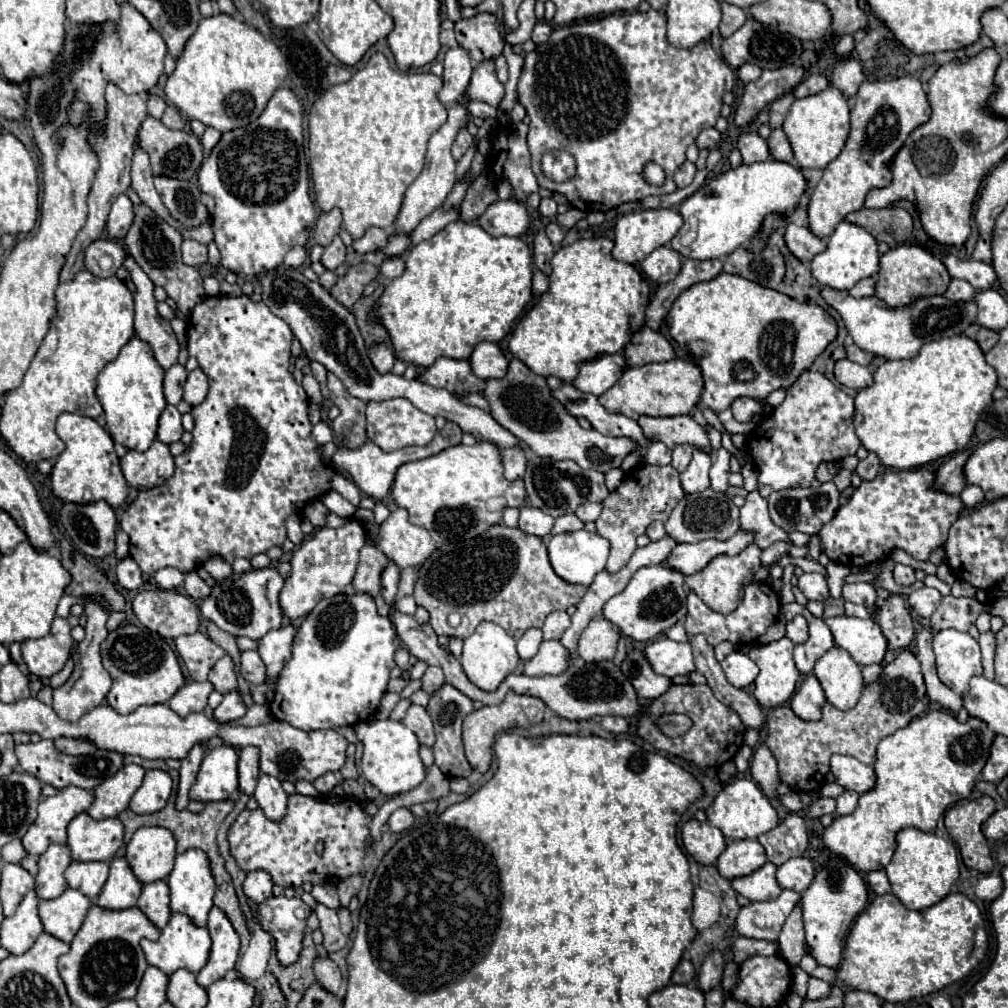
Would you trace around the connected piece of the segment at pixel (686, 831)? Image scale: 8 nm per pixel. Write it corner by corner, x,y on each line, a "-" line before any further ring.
696,818
682,826
682,844
698,864
714,864
726,848
722,832
706,822
698,822

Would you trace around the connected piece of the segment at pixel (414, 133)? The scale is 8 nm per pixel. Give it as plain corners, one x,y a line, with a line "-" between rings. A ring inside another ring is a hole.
374,54
370,56
370,60
364,64
364,68
360,68
348,82
344,84
336,84
330,86
314,104
312,110
308,114
308,134
310,134
310,172
312,172
312,182
314,182
314,192
316,192
316,202
320,206
322,212
330,212
332,208
340,208
342,212
342,228
352,236
352,238
360,238
364,234
364,230
368,230
370,226
378,226
378,228
390,228
396,222
396,216
400,212
402,200
404,200
404,192
406,188
418,178
422,166
424,166
424,156
426,156
426,144
428,138
432,136
432,132
436,132
444,122
446,122
446,108
444,104
438,100
438,92
442,88
442,78
434,76
430,72
400,72
394,70
384,54

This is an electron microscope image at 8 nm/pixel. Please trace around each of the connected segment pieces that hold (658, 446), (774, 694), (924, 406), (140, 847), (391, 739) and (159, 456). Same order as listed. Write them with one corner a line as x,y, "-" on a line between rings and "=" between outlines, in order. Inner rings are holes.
652,442
646,448
646,464
666,466
666,464
670,464
670,456
672,456
672,450
662,442
=
784,636
750,650
748,656
760,668
760,674
754,680
754,696
762,708
776,708
794,694
800,672
794,666
792,648
794,644
=
950,336
950,338
942,338
942,340
936,340
936,342
928,342
922,346
920,354
910,358
910,360
886,360
884,364
878,366
878,370
874,372
874,384
868,386
868,388
862,388
856,398
854,398
854,422
860,422
860,424
854,424
856,428
856,434
862,442
862,446
868,450
868,452
874,452
880,462
888,468
896,468
896,470
910,470
910,468
918,468
918,466
924,466
928,462
934,462
934,460
940,460
948,454
954,454
954,452
960,452
968,446
972,434
974,434
974,426
978,422
978,416
984,408
988,408
992,404
992,392
996,388
996,372
994,368
984,360
984,352
980,350
980,346
966,338
966,336
=
162,826
138,828
126,846
124,858
142,884
164,880
174,866
176,840
172,832
=
376,720
372,724
360,722
356,726
356,736
364,744
364,754
362,754
362,776
374,784
382,794
386,796
396,796
402,792
408,792
410,788
416,788
422,782
424,764
418,756
418,740
416,734
406,728
402,722
396,720
=
154,440
146,452
128,450
120,458
120,466
124,478
136,490
154,488
174,474
174,458
160,440

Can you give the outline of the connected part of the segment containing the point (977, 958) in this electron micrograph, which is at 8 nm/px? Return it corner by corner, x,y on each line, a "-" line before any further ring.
894,894
876,896
866,910
856,918
854,926
848,932
842,962
836,970
836,976
854,990
872,992
886,1002
906,1002
916,996
926,996
938,992
944,986
970,974
986,954
986,932
978,906
964,894
948,894
938,904
926,910
908,910

